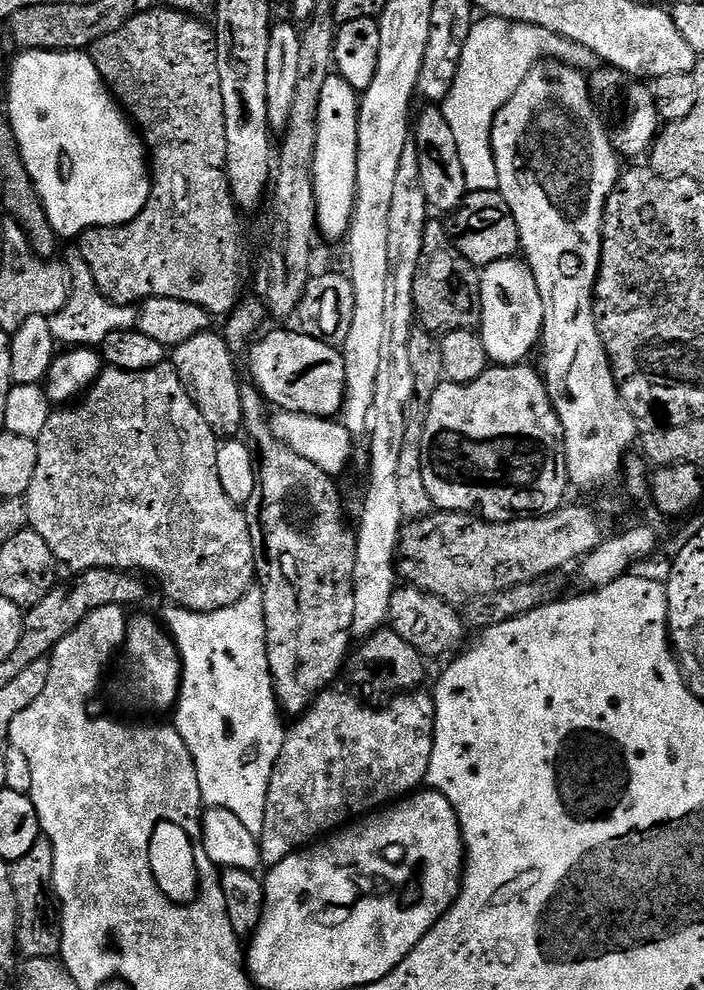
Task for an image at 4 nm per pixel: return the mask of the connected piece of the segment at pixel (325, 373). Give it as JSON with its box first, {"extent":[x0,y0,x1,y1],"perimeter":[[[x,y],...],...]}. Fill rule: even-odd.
{"extent":[247,330,346,417],"perimeter":[[[299,330],[267,332],[251,345],[247,356],[252,363],[251,383],[264,395],[269,405],[282,412],[339,417],[344,406],[346,382],[341,349],[329,341],[310,338]]]}

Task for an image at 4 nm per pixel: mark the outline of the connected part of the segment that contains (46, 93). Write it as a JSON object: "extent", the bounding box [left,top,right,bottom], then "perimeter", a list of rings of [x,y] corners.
{"extent":[6,50,152,240],"perimeter":[[[24,50],[19,55],[20,57],[17,60],[15,57],[11,61],[6,73],[6,79],[8,79],[8,101],[6,101],[8,117],[12,123],[14,134],[18,138],[18,146],[22,150],[22,162],[26,162],[26,170],[30,174],[30,178],[34,182],[39,196],[42,198],[43,205],[46,206],[47,217],[57,237],[62,240],[64,238],[75,239],[90,228],[128,224],[145,208],[146,202],[149,200],[149,192],[152,189],[146,146],[137,129],[129,120],[129,117],[123,112],[120,105],[117,104],[115,97],[105,87],[104,80],[98,74],[91,55],[82,50],[75,52],[30,52]]]}

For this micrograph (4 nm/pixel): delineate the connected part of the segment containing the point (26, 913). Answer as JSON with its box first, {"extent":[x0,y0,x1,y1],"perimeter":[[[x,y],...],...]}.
{"extent":[11,838,60,960],"perimeter":[[[46,838],[36,841],[34,846],[30,846],[27,854],[22,854],[11,865],[12,885],[16,901],[20,903],[20,925],[16,935],[16,946],[21,957],[33,960],[34,958],[53,958],[59,957],[60,954],[60,929],[44,928],[44,907],[50,900],[50,885],[52,882],[52,871],[54,870],[54,850],[52,843]]]}

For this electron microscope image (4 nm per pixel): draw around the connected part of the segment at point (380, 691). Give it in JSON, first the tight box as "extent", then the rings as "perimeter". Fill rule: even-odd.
{"extent":[346,626,426,702],"perimeter":[[[391,626],[379,628],[373,632],[371,636],[363,641],[364,644],[360,649],[357,647],[351,653],[350,659],[346,664],[347,675],[352,675],[352,680],[365,692],[363,695],[372,702],[384,702],[389,698],[398,696],[402,692],[410,692],[421,687],[420,684],[424,680],[424,664],[426,664],[425,657],[420,655],[420,651],[414,646],[410,646],[410,642],[406,642],[406,638],[402,638],[394,631]]]}

